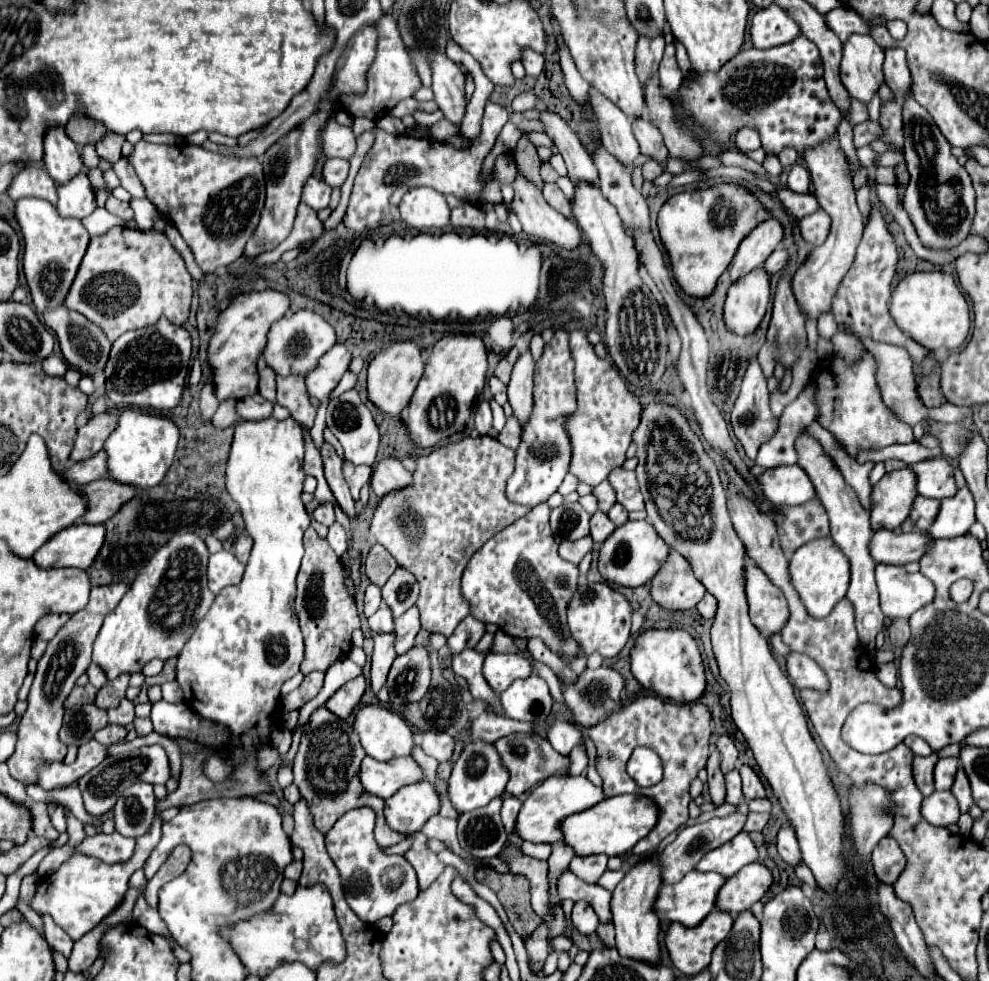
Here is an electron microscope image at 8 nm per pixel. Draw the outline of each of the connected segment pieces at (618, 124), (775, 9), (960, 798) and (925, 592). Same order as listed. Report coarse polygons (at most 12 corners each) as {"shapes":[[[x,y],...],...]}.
{"shapes":[[[591,92],[609,154],[633,166],[641,152],[631,120],[599,92]],[[777,4],[757,10],[749,26],[755,48],[799,34]],[[959,768],[953,782],[953,796],[961,812],[973,806],[971,788],[963,768]],[[877,564],[887,618],[909,618],[935,596],[923,574]]]}

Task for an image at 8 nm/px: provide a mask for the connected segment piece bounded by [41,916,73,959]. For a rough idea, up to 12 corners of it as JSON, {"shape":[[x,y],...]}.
{"shape":[[41,916],[49,946],[68,959],[73,940],[49,916]]}

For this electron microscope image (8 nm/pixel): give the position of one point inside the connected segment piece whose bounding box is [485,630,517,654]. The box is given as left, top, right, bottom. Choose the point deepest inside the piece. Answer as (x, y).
(502, 643)

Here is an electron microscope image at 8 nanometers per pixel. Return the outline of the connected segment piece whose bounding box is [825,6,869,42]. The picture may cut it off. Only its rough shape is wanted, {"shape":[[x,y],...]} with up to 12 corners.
{"shape":[[849,8],[825,14],[841,42],[849,34],[869,34],[869,26]]}

